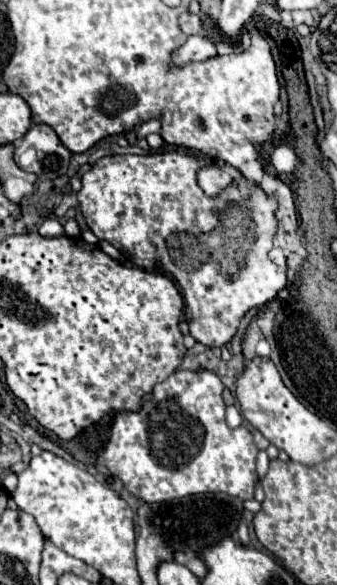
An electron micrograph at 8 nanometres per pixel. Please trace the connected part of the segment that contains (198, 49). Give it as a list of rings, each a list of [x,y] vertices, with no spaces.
[[[191,35],[181,47],[177,47],[171,53],[171,65],[183,67],[191,61],[205,61],[215,55],[217,55],[215,45],[209,39],[205,39],[203,35]]]

